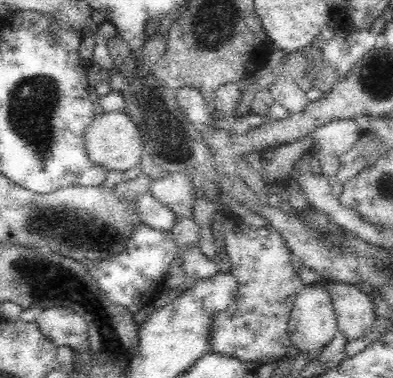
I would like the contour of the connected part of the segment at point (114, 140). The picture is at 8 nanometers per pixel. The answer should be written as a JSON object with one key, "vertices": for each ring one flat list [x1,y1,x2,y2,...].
{"vertices":[[111,111,97,114,88,128,85,132,85,145,88,158,92,162,106,170,119,172,139,166,140,160,144,156,143,138,136,122,132,122,132,118,126,112]]}

